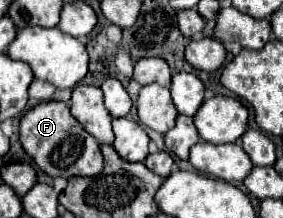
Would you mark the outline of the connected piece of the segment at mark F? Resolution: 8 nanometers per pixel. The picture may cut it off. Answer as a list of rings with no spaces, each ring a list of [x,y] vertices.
[[[62,101],[38,103],[20,121],[20,143],[34,163],[50,177],[90,177],[102,173],[102,153],[98,141],[72,117]]]

